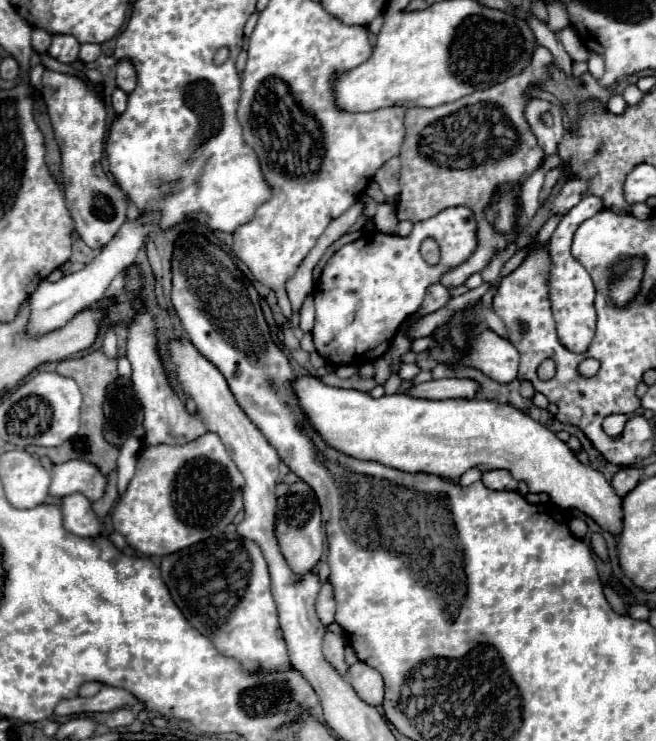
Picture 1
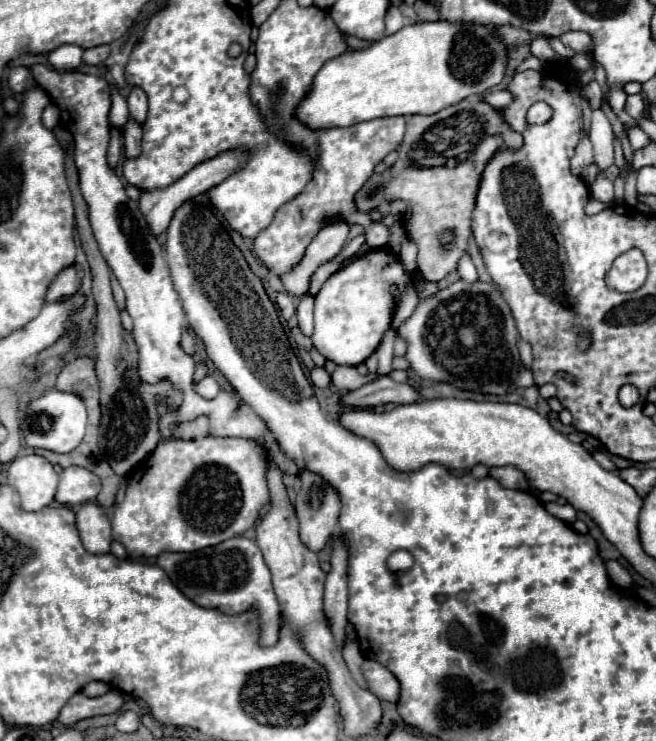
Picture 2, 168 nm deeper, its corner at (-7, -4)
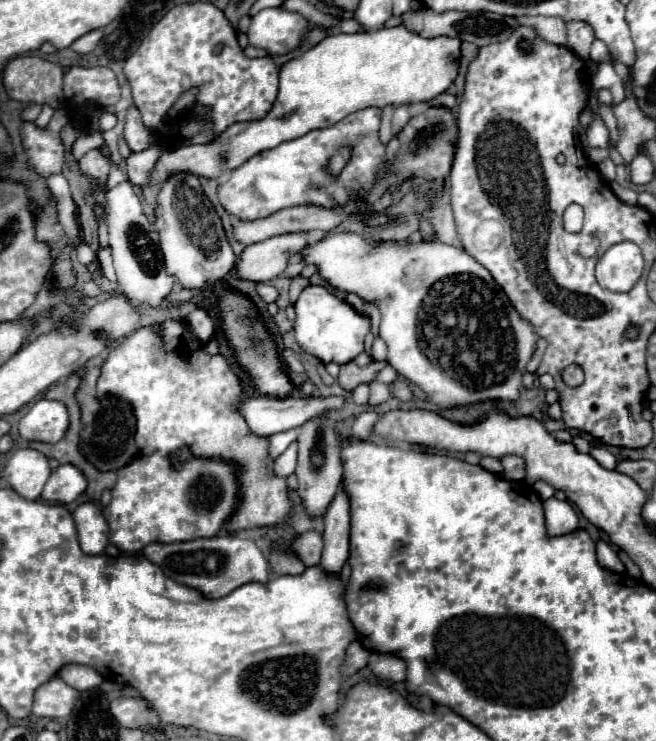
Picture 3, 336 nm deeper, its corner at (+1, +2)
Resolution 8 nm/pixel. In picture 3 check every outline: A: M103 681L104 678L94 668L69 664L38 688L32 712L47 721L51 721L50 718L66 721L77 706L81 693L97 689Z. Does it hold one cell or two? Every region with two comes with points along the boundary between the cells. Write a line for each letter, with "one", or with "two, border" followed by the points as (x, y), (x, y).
A: two, border (57, 675), (69, 685), (80, 693)

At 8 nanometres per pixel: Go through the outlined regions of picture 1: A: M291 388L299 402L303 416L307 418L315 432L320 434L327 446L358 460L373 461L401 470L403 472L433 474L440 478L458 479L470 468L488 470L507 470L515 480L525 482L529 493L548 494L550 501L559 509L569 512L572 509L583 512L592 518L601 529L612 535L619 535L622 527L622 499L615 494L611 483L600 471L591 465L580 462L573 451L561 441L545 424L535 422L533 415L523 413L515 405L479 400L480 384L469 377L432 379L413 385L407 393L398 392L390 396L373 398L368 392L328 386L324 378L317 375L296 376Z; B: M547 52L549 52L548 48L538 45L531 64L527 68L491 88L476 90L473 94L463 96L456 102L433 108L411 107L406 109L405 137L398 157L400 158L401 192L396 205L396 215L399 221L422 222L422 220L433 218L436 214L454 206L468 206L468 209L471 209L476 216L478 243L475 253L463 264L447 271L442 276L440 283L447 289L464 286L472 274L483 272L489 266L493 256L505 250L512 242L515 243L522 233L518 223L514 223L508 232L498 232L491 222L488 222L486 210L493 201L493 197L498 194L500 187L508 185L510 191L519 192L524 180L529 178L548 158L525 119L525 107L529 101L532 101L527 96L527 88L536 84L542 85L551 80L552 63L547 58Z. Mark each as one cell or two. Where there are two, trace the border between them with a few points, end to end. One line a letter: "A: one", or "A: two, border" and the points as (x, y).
A: two, border (407, 393), (431, 399), (475, 397)
B: one

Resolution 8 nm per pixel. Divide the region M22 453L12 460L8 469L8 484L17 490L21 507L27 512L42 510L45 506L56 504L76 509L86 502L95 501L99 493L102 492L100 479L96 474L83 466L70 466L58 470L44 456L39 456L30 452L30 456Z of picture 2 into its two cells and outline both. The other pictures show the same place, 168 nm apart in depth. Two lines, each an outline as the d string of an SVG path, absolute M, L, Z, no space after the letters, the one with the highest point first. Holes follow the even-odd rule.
M30 452L30 456L24 456L22 453L12 460L8 469L8 484L17 490L21 507L27 512L36 512L42 510L45 506L55 504L55 495L59 483L59 470L46 460L44 456L39 456Z
M70 466L59 470L55 504L76 509L81 504L95 501L101 492L100 479L96 474L83 466Z

